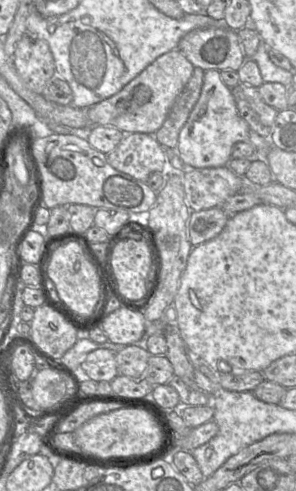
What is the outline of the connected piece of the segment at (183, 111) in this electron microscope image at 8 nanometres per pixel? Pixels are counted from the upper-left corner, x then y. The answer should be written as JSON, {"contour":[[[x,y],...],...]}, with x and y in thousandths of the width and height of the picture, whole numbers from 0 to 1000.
{"contour":[[[655,138],[642,163],[598,200],[568,238],[520,275],[554,301],[598,303],[608,267],[676,198],[689,151],[686,141]]]}

